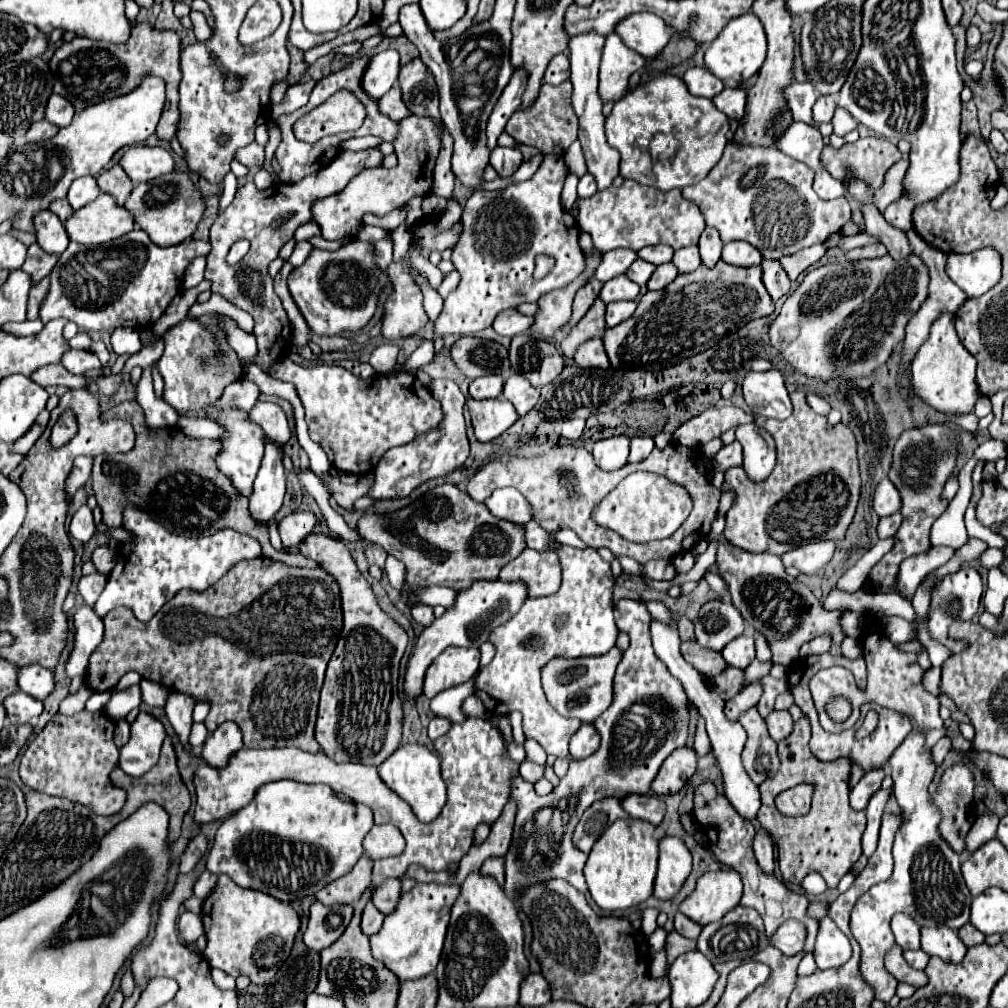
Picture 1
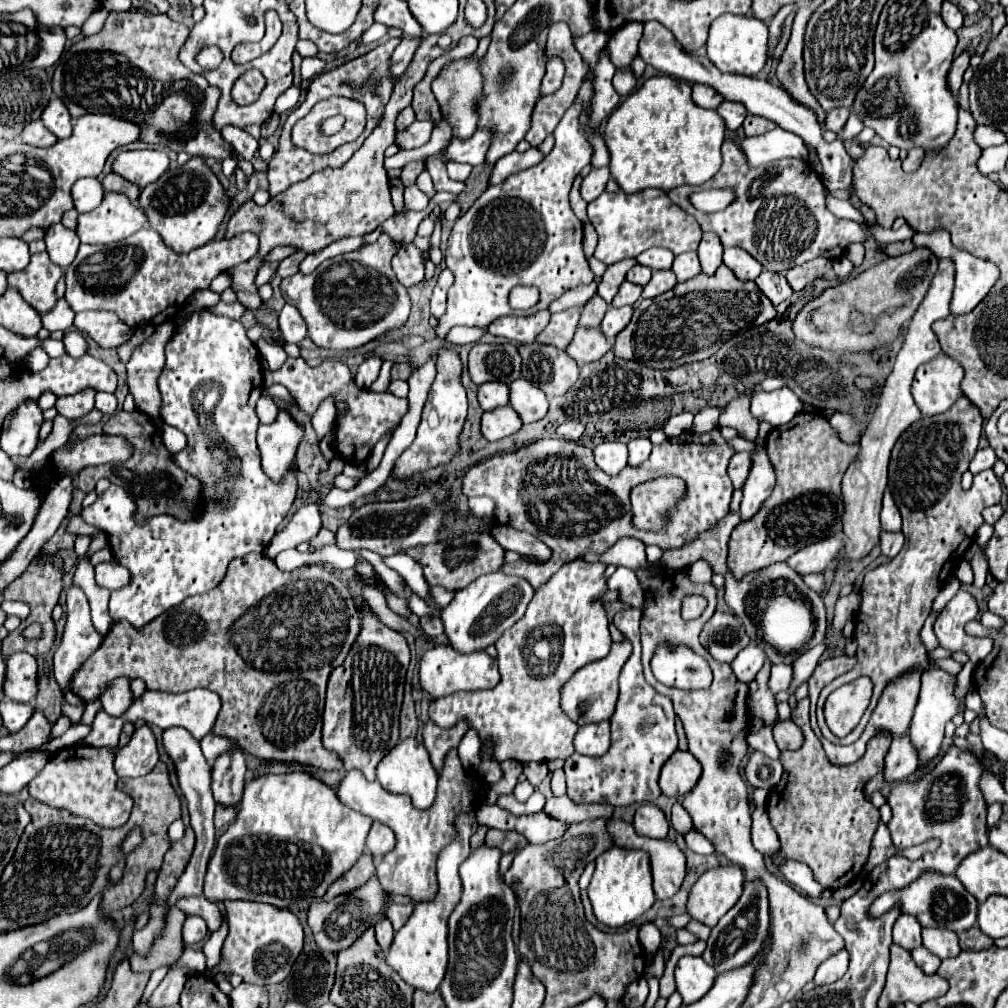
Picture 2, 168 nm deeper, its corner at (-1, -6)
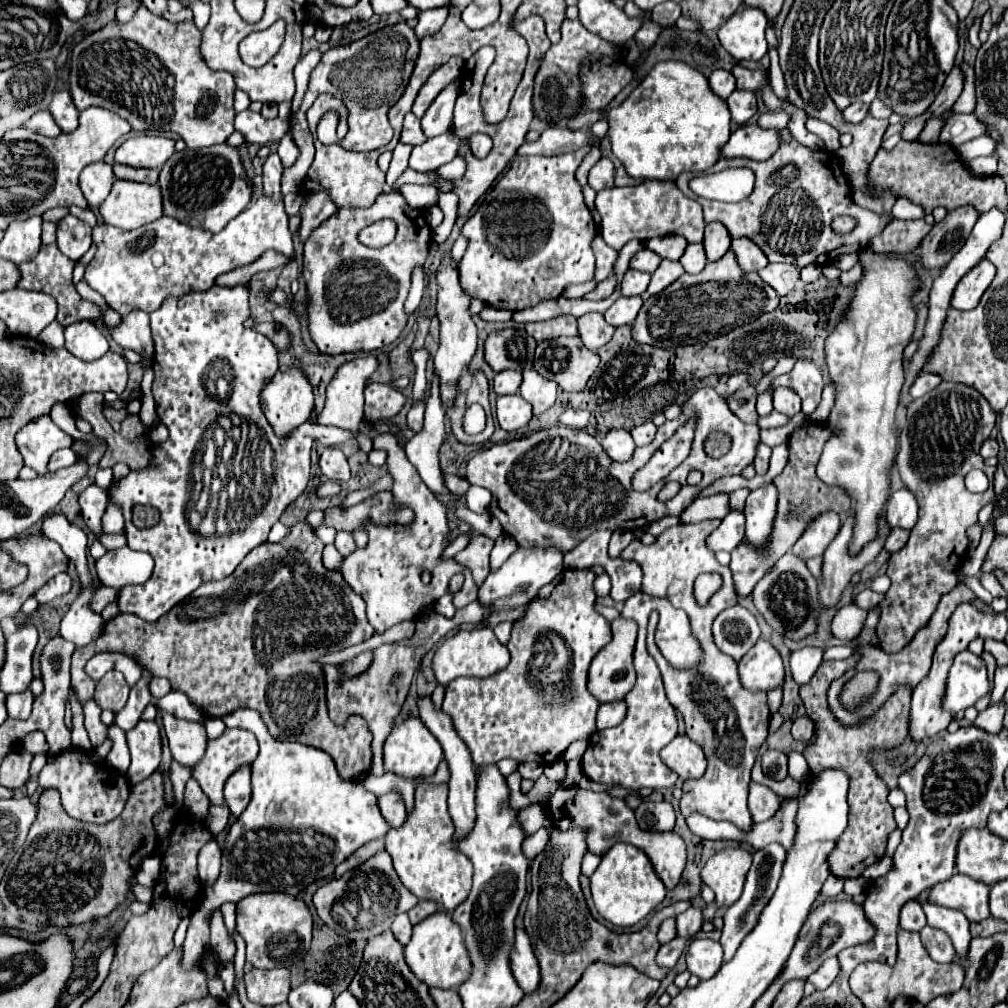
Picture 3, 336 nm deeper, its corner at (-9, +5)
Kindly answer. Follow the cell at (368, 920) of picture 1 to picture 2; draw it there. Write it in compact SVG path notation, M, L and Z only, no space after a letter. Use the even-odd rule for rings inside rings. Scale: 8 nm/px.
M384 920L380 924L376 924L376 940L380 944L382 950L388 950L392 940L394 940L394 928L390 924L390 920Z

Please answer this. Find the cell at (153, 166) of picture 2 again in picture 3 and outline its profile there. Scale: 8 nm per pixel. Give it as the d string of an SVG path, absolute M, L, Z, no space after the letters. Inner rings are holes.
M132 137L116 149L116 163L130 167L160 169L174 155L174 141L166 137Z

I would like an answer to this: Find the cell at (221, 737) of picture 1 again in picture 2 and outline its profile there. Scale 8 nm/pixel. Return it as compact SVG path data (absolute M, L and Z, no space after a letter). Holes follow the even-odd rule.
M234 750L228 754L218 756L214 768L212 768L212 792L214 800L222 806L238 806L242 792L244 792L244 780L246 780L246 760L244 754Z

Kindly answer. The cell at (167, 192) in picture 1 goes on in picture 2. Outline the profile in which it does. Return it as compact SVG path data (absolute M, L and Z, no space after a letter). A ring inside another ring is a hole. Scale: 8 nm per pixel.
M192 158L184 166L170 168L156 182L146 186L138 200L150 226L162 236L164 244L176 252L190 252L202 244L208 244L218 234L230 202L232 200L226 196L220 180L202 158Z

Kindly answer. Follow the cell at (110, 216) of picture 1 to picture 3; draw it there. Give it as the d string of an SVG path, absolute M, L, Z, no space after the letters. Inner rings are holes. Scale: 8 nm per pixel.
M114 181L110 195L100 205L106 225L120 229L138 229L162 217L162 195L158 185Z

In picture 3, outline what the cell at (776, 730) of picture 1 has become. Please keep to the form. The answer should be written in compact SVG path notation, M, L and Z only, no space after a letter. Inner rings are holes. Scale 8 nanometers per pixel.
M796 717L792 721L792 737L802 741L802 743L808 743L814 735L814 723L808 719L808 717Z

